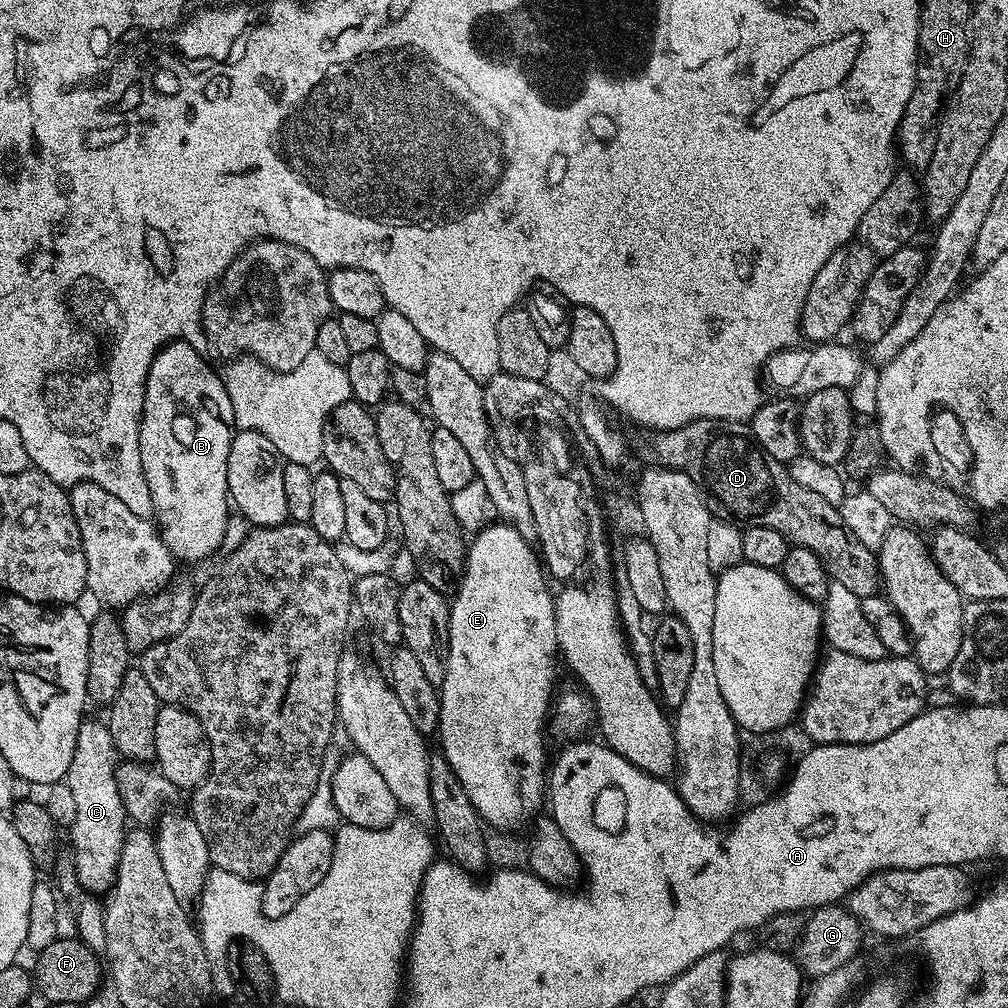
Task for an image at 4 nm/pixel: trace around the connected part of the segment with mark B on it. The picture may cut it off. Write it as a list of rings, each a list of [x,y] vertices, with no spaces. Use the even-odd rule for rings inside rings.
[[[187,339],[173,340],[156,355],[146,378],[146,394],[140,419],[140,457],[146,496],[150,508],[156,511],[154,520],[160,536],[177,561],[204,560],[212,555],[215,557],[220,550],[222,534],[226,534],[226,522],[230,515],[226,462],[236,422],[232,400],[228,396],[223,375],[219,371],[215,372],[192,344],[195,343]]]

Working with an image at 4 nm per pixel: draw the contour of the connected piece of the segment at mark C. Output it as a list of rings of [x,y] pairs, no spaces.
[[[103,719],[81,720],[66,783],[74,790],[75,803],[74,822],[70,825],[72,864],[76,867],[77,882],[88,894],[107,893],[116,882],[116,867],[126,835],[126,813],[120,797],[120,782],[116,779],[117,763],[118,753],[107,723]]]

